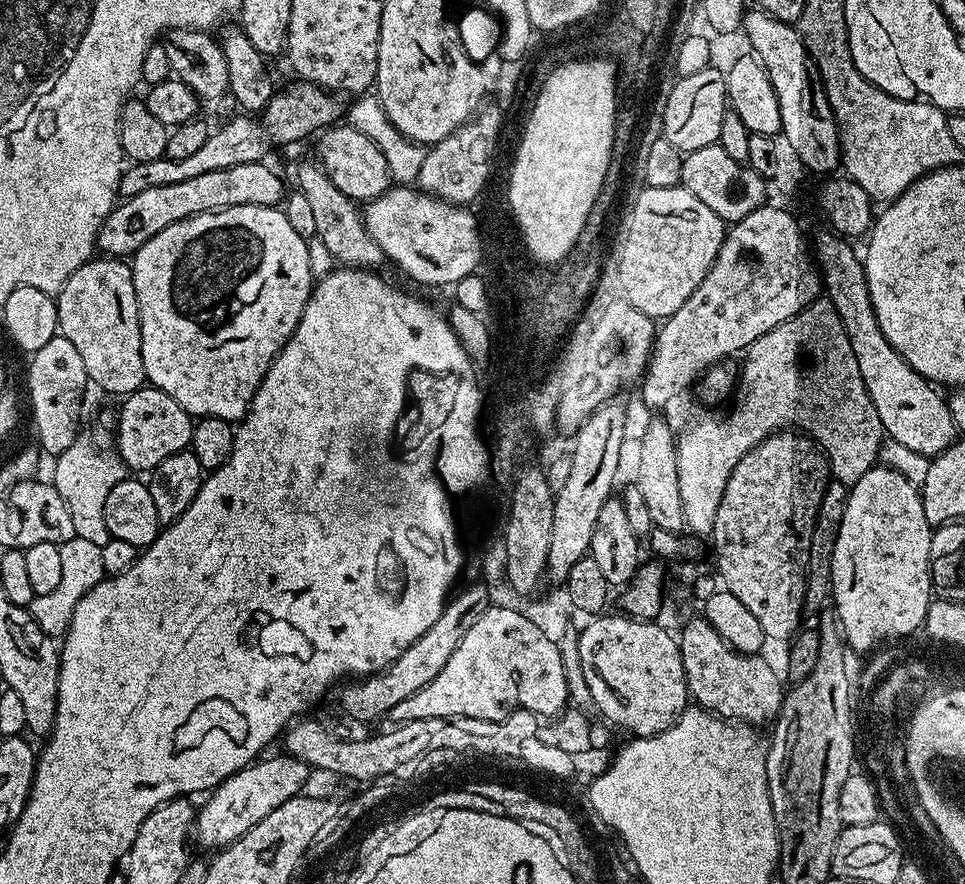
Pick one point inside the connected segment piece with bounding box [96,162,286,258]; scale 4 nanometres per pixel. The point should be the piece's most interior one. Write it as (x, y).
(135, 219)

